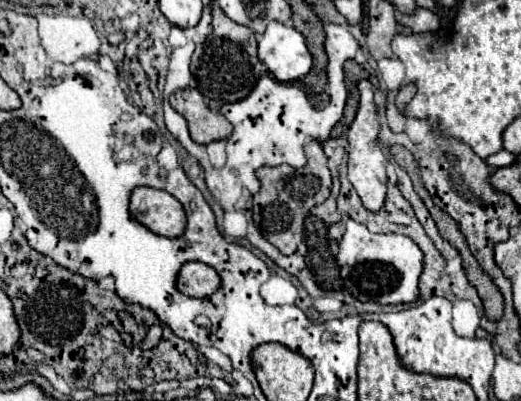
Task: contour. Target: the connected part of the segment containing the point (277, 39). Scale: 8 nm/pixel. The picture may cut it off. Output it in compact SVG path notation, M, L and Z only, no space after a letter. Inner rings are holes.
M272 21L258 41L258 57L282 83L300 81L312 67L312 55L304 35L278 21Z

